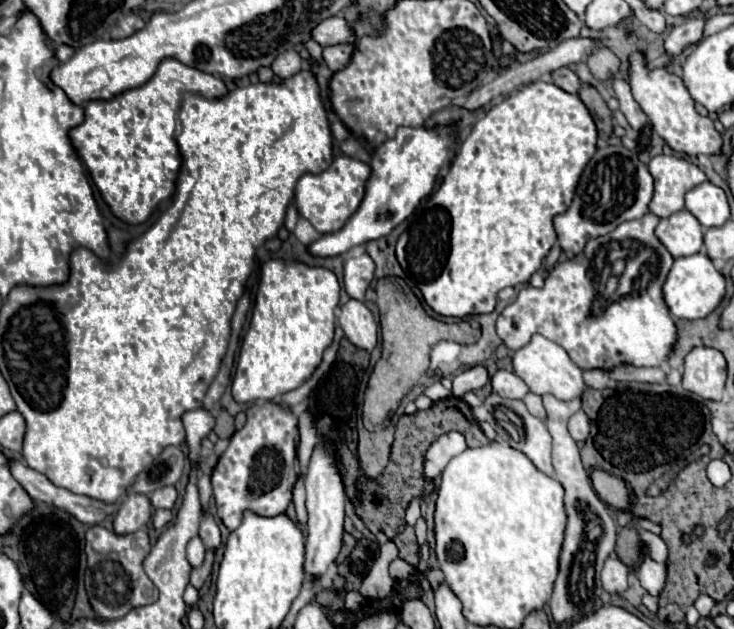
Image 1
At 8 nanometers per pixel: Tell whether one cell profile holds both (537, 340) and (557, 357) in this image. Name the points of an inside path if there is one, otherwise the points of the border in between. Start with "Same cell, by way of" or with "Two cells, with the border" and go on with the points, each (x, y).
Same cell, by way of (548, 347)

